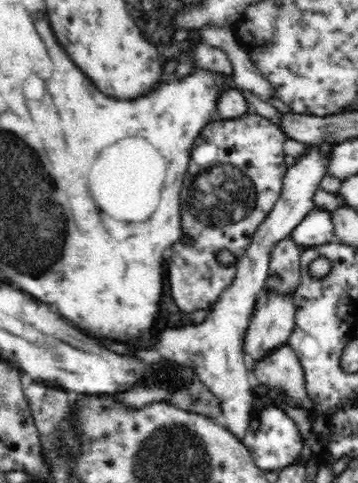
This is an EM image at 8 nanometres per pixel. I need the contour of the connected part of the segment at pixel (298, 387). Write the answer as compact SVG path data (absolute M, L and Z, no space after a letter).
M289 344L270 350L258 361L249 365L257 383L280 389L292 398L294 406L307 409L311 406L312 400L305 388L303 367Z

